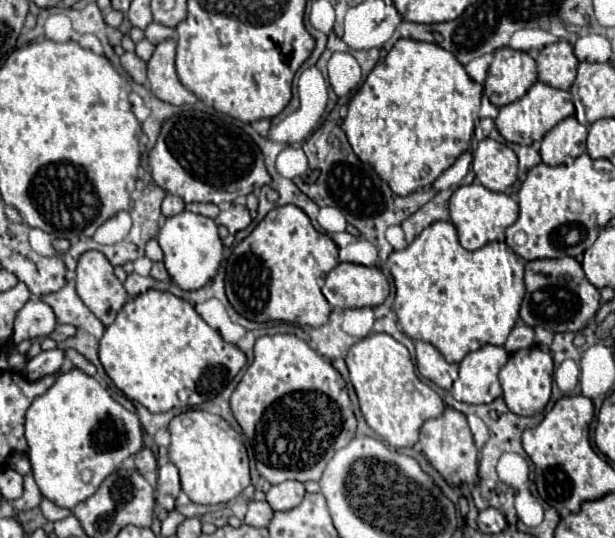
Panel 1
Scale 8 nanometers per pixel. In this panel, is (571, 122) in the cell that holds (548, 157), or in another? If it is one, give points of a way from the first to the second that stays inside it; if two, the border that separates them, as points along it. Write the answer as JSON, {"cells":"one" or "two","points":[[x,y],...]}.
{"cells":"one","points":[[548,150]]}

